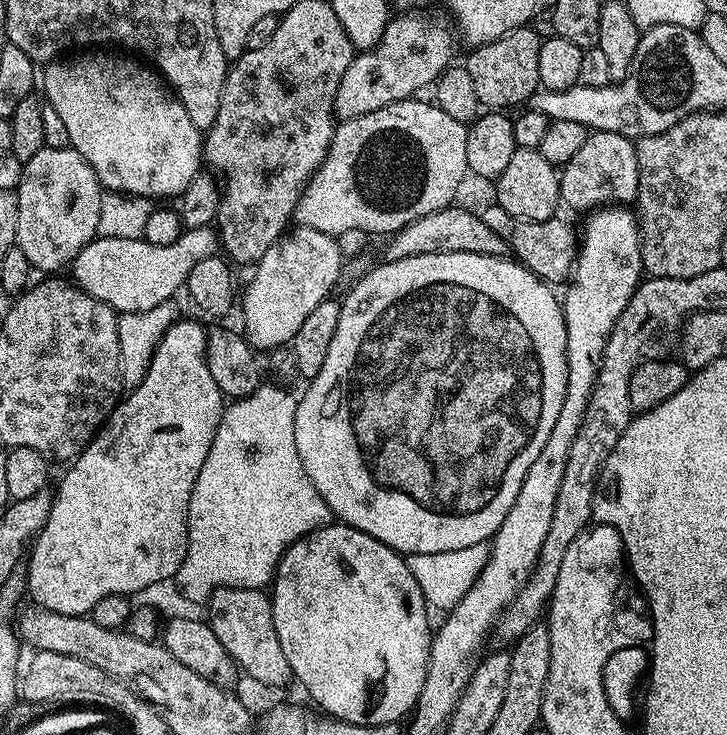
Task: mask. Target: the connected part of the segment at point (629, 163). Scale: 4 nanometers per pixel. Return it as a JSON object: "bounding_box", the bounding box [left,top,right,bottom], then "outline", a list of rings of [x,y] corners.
{"bounding_box":[559,131,640,214],"outline":[[[589,131],[586,142],[559,169],[563,207],[587,214],[597,208],[628,206],[635,201],[640,185],[640,167],[633,137],[613,132]]]}

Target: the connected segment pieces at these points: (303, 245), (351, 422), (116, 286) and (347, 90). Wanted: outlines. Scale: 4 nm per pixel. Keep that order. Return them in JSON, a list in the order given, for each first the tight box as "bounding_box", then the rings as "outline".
[{"bounding_box":[242,227,346,350],"outline":[[[293,227],[284,233],[262,258],[256,261],[252,281],[242,292],[245,314],[243,335],[256,350],[291,345],[294,334],[318,302],[329,299],[332,287],[340,278],[340,267],[346,258],[339,252],[337,237],[313,228]]]},{"bounding_box":[294,254,566,556],"outline":[[[418,254],[407,256],[397,260],[384,260],[377,268],[372,268],[352,289],[348,297],[343,297],[338,318],[338,330],[334,330],[334,338],[330,342],[330,351],[326,354],[326,362],[322,362],[322,370],[307,381],[308,389],[296,401],[296,413],[294,414],[294,446],[298,446],[298,458],[302,458],[302,466],[306,466],[306,474],[310,474],[310,482],[322,494],[326,506],[330,506],[333,517],[339,523],[349,524],[351,528],[362,530],[378,542],[390,546],[395,552],[413,556],[414,554],[442,554],[446,550],[462,550],[462,546],[474,546],[491,541],[492,535],[497,535],[502,526],[502,518],[514,506],[514,498],[518,498],[518,490],[522,490],[522,482],[526,478],[526,470],[530,470],[534,458],[546,446],[546,438],[550,438],[550,430],[558,418],[558,410],[562,410],[562,398],[566,394],[566,322],[564,321],[564,309],[561,301],[554,293],[553,285],[539,280],[535,274],[523,264],[512,258],[502,256],[483,256],[482,254]]]},{"bounding_box":[70,226,218,314],"outline":[[[209,226],[207,228],[184,228],[181,231],[180,237],[174,242],[170,242],[166,246],[158,246],[152,244],[148,240],[134,238],[110,238],[102,237],[97,235],[96,239],[91,240],[84,249],[75,256],[70,265],[70,276],[83,292],[88,292],[94,298],[98,298],[102,302],[106,302],[112,309],[118,314],[122,312],[145,312],[146,310],[154,310],[154,306],[158,306],[162,302],[173,299],[177,294],[176,291],[183,289],[187,285],[188,279],[190,278],[190,270],[194,270],[194,266],[198,266],[198,262],[202,262],[202,258],[210,258],[211,256],[217,255],[218,252],[218,232],[215,227]]]},{"bounding_box":[334,10,457,120],"outline":[[[404,10],[396,15],[389,19],[381,40],[368,51],[357,51],[350,66],[346,66],[334,109],[340,120],[370,114],[370,110],[382,110],[382,106],[415,97],[419,88],[435,85],[436,79],[453,63],[452,47],[457,37],[447,11]]]}]

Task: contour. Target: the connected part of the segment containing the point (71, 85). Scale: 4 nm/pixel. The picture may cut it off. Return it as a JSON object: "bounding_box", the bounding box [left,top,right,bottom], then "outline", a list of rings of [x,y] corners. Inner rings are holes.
{"bounding_box":[42,50,204,198],"outline":[[[96,50],[93,56],[76,56],[73,60],[68,60],[63,64],[63,59],[57,58],[42,68],[42,88],[44,84],[43,99],[50,106],[54,106],[54,110],[58,110],[58,114],[62,117],[62,122],[66,126],[66,131],[70,134],[70,146],[78,154],[82,154],[82,158],[86,158],[86,162],[94,170],[97,180],[109,192],[127,193],[130,196],[146,196],[158,198],[158,196],[179,197],[180,193],[186,190],[186,186],[190,186],[190,182],[201,171],[202,157],[204,155],[204,142],[202,139],[201,129],[196,128],[190,122],[190,114],[186,114],[186,106],[182,106],[182,102],[176,99],[176,93],[168,87],[167,83],[162,79],[159,71],[153,70],[147,63],[139,64],[136,60],[131,60],[131,55],[120,54],[124,56],[111,56],[111,51]]]}

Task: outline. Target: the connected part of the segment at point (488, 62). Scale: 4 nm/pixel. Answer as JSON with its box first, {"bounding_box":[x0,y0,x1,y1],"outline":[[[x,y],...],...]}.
{"bounding_box":[466,27,542,110],"outline":[[[535,27],[515,28],[494,42],[475,45],[466,61],[470,79],[474,81],[474,91],[481,105],[488,110],[512,110],[527,105],[540,88],[538,78],[538,50],[542,36]]]}

